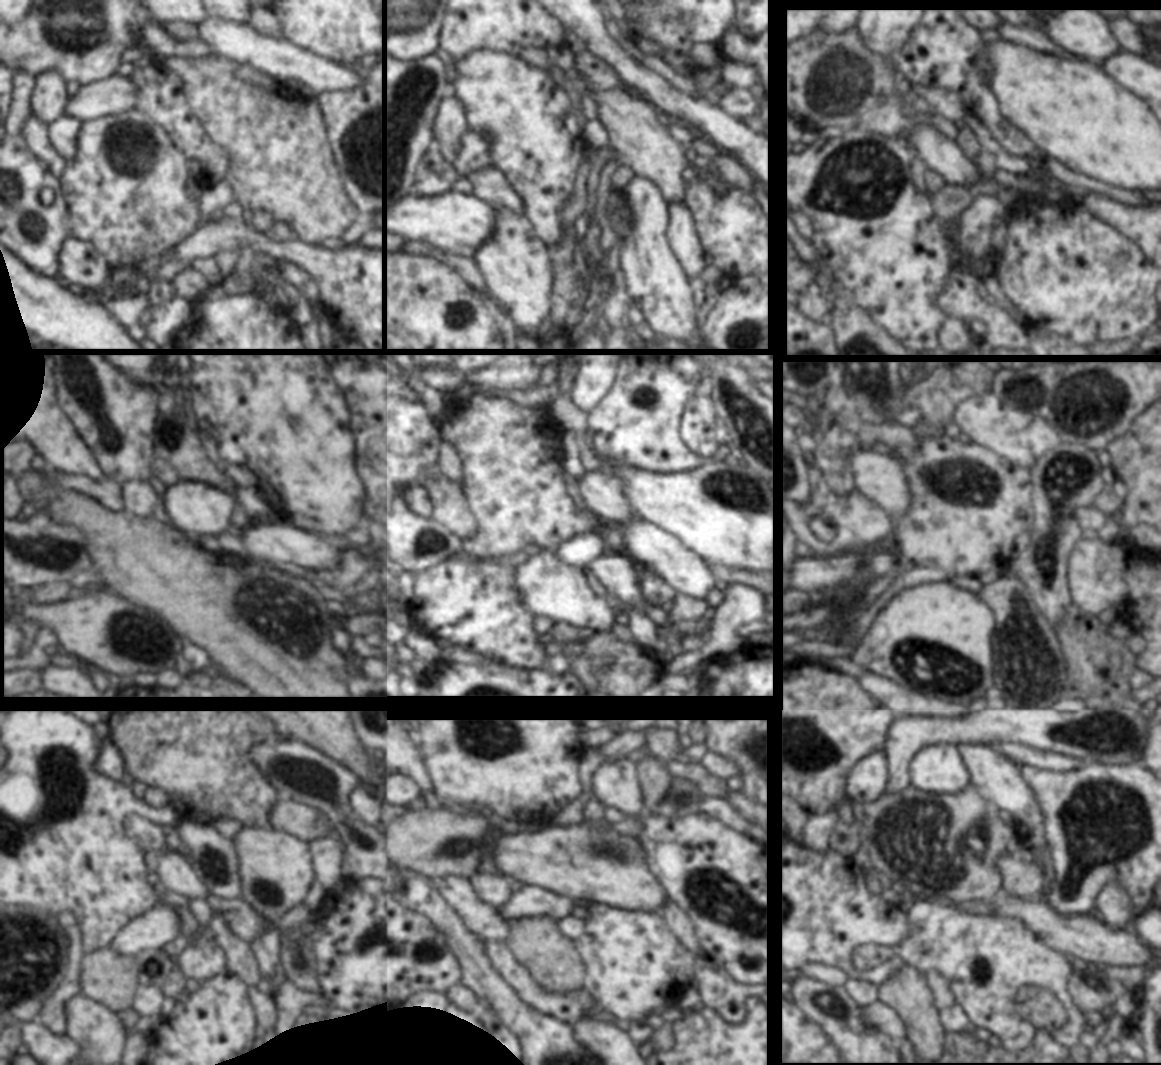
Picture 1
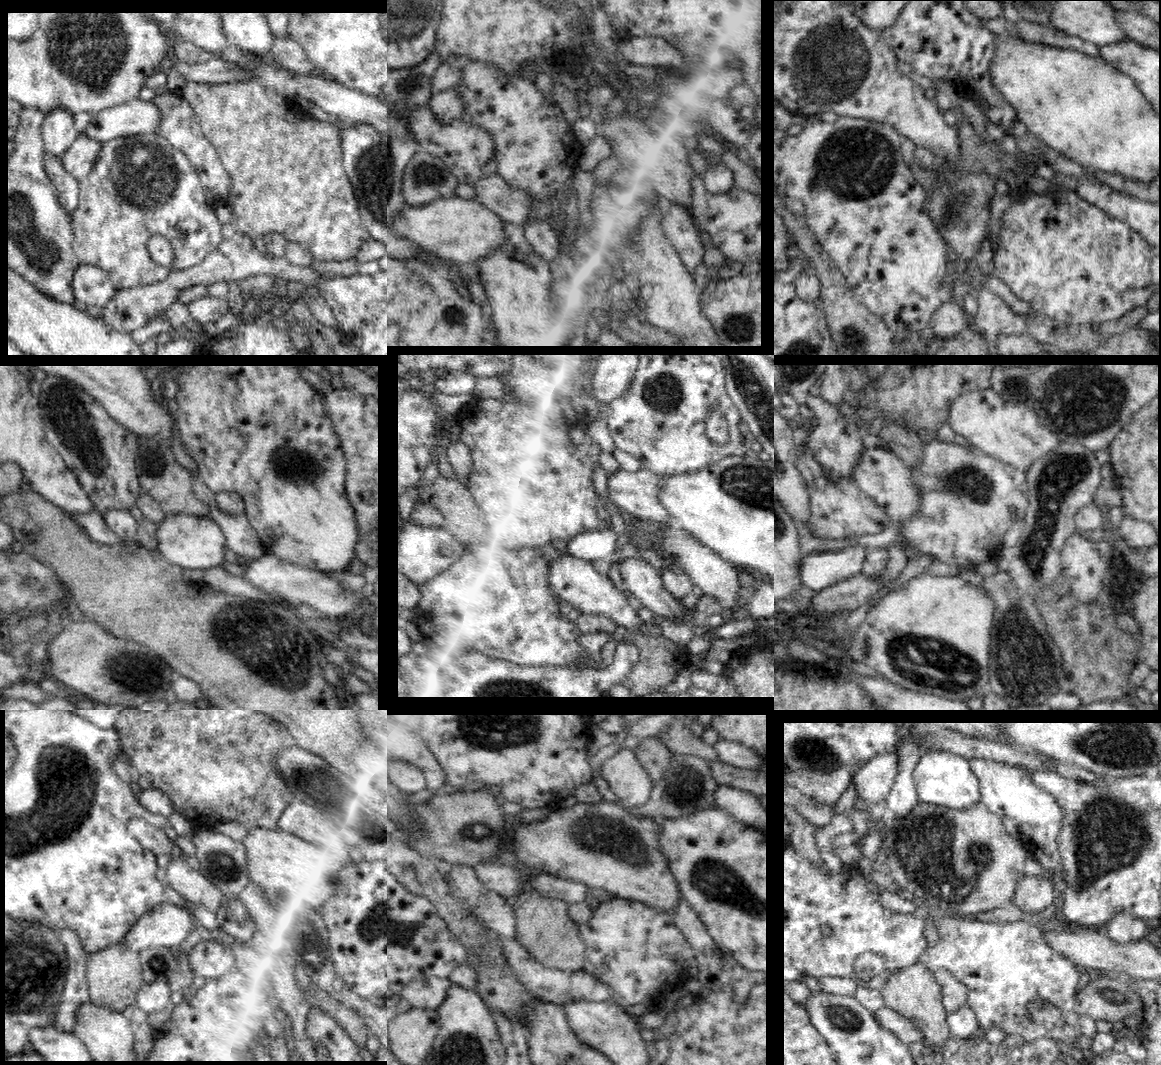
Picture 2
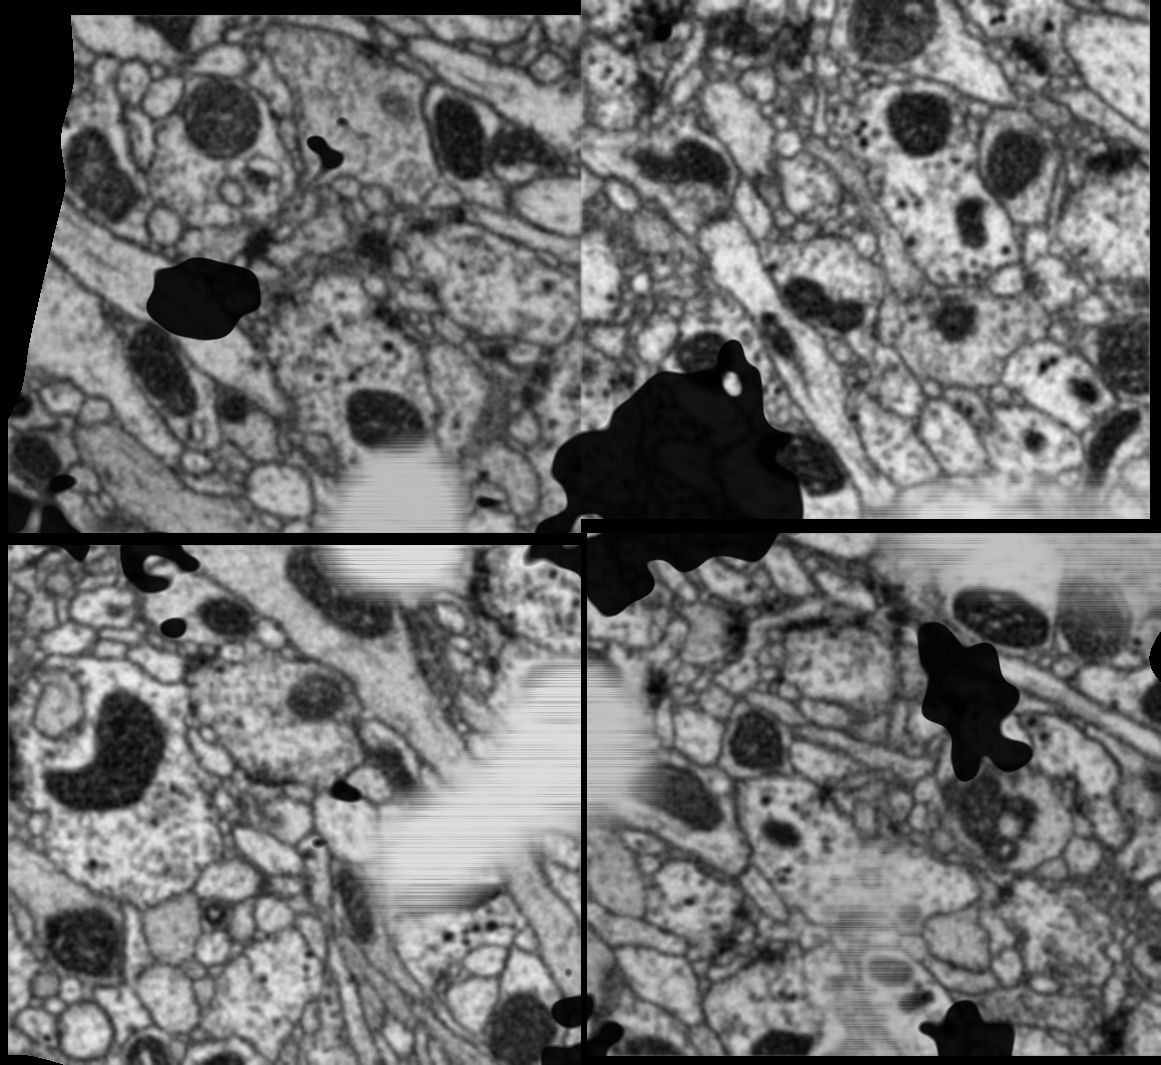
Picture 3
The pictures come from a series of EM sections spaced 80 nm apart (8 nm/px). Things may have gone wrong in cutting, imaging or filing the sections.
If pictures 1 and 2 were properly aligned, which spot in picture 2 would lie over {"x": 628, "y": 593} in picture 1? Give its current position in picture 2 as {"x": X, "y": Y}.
{"x": 643, "y": 588}

